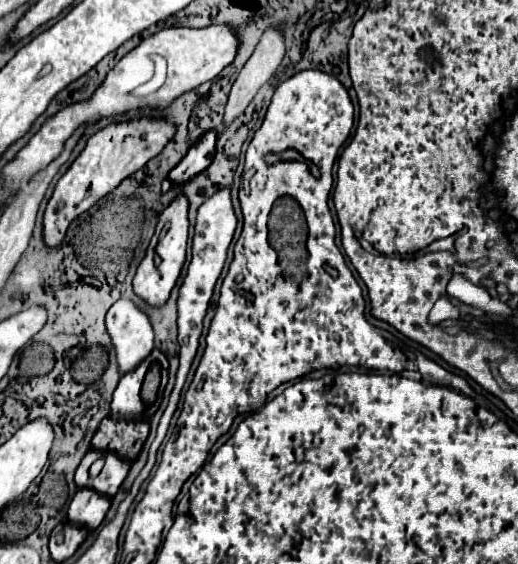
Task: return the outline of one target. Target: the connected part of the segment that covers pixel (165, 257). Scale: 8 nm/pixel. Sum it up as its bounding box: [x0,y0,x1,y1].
[134,195,188,307]

